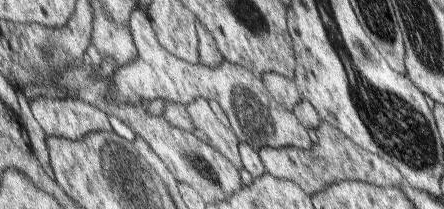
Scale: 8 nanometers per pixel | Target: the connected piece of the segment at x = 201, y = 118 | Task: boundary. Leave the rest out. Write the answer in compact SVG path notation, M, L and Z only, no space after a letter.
M201 97L201 99L193 101L187 108L194 120L194 125L207 135L211 145L221 149L221 153L226 155L237 169L243 169L237 136L219 119L219 115L213 111L211 103L205 97Z

